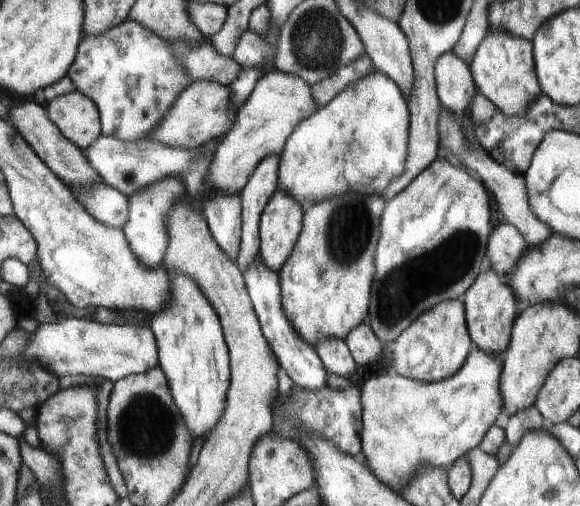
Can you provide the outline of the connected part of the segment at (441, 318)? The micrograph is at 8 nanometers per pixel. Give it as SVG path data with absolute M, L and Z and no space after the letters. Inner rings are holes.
M445 300L424 311L396 339L395 350L389 352L392 372L420 382L440 382L457 374L467 363L471 351L466 315L457 300Z

